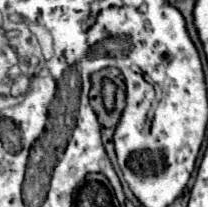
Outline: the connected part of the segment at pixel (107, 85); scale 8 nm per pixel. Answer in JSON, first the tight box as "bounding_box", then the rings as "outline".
{"bounding_box":[101,78,117,112],"outline":[[[105,78],[101,82],[101,98],[103,98],[103,106],[107,112],[115,110],[115,92],[117,92],[117,86],[109,78]]]}

